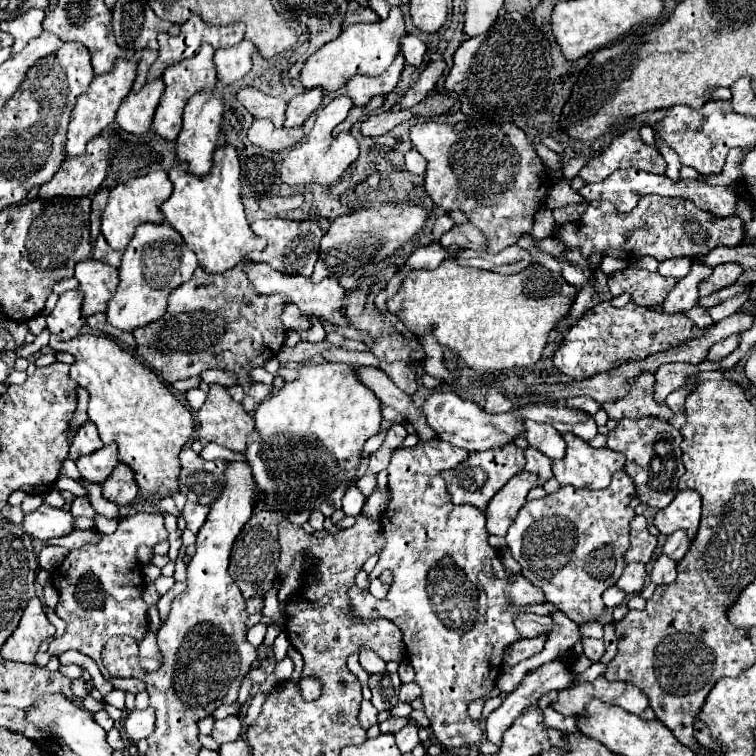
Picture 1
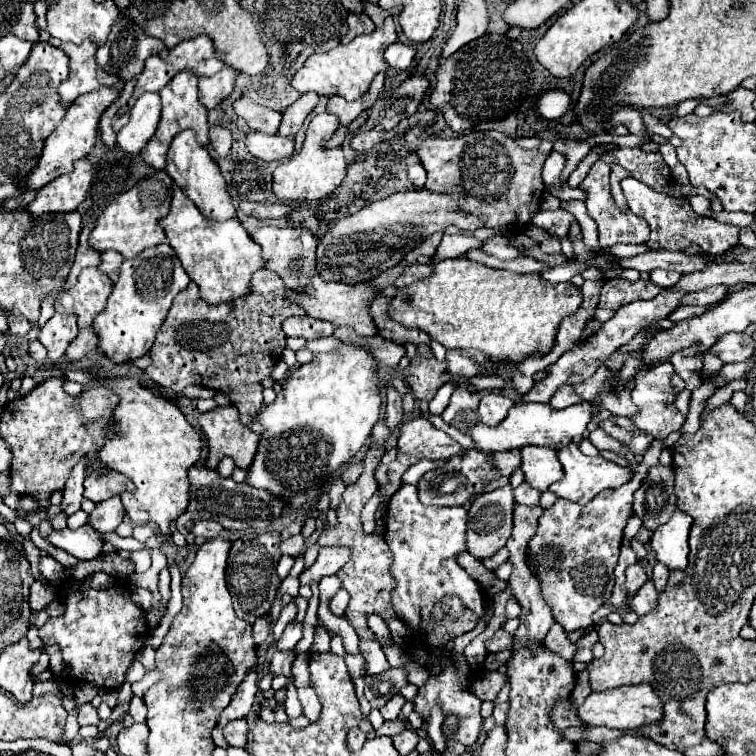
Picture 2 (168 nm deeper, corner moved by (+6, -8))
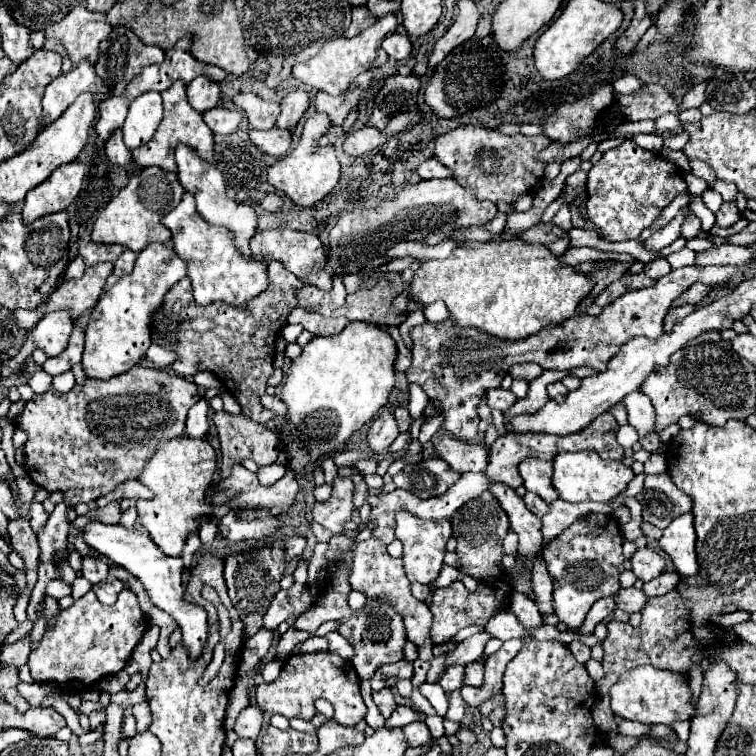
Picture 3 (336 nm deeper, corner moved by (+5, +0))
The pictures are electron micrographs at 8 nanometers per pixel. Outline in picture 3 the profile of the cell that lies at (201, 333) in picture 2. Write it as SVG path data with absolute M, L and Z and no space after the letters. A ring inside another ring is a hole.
M269 263L269 287L247 301L245 305L233 307L223 301L211 305L197 305L191 293L191 279L183 277L177 281L169 293L165 295L163 309L171 319L181 319L177 329L177 343L169 343L161 335L153 335L153 341L161 347L173 349L179 355L179 361L169 367L171 373L179 377L193 377L197 371L211 371L219 377L223 387L241 403L243 415L255 423L267 423L275 417L273 411L261 405L261 395L267 389L267 379L273 375L273 355L275 355L275 339L281 331L281 325L287 321L287 315L295 309L291 305L299 305L309 311L317 311L323 317L331 317L337 307L345 301L345 287L341 279L333 281L331 291L321 291L313 285L299 281L293 273L277 265Z

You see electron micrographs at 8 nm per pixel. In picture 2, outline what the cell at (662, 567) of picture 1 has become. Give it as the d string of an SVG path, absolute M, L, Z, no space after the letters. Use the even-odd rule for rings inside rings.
M648 579L646 585L642 585L642 587L638 589L638 593L630 599L630 607L632 607L638 615L644 615L644 613L648 613L650 609L654 609L654 605L656 605L656 601L658 601L658 595L660 595L660 593L656 591L654 581Z

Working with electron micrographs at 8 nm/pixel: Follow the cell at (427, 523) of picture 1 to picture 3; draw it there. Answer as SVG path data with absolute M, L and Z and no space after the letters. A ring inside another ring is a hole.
M407 511L397 513L397 527L395 527L395 537L403 543L403 565L407 579L411 583L423 583L429 585L431 581L437 579L439 569L443 565L443 555L445 555L445 543L451 537L451 521L423 521Z

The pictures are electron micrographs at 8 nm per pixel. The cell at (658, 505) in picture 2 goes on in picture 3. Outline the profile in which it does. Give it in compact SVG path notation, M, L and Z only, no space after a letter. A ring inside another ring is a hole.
M669 473L647 475L645 489L637 493L637 501L643 505L643 521L665 529L675 517L689 513L693 503L681 489L675 487Z

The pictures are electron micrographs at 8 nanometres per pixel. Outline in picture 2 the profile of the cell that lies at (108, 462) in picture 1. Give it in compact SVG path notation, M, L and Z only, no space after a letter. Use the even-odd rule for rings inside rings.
M92 469L84 479L84 497L100 503L112 495L120 495L122 489L130 489L130 479L110 469Z

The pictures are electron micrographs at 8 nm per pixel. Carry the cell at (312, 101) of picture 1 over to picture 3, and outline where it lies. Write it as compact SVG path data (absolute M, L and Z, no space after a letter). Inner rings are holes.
M303 89L291 91L283 101L281 101L281 115L277 119L277 127L283 129L293 129L299 119L303 117L303 113L309 107L309 95Z

